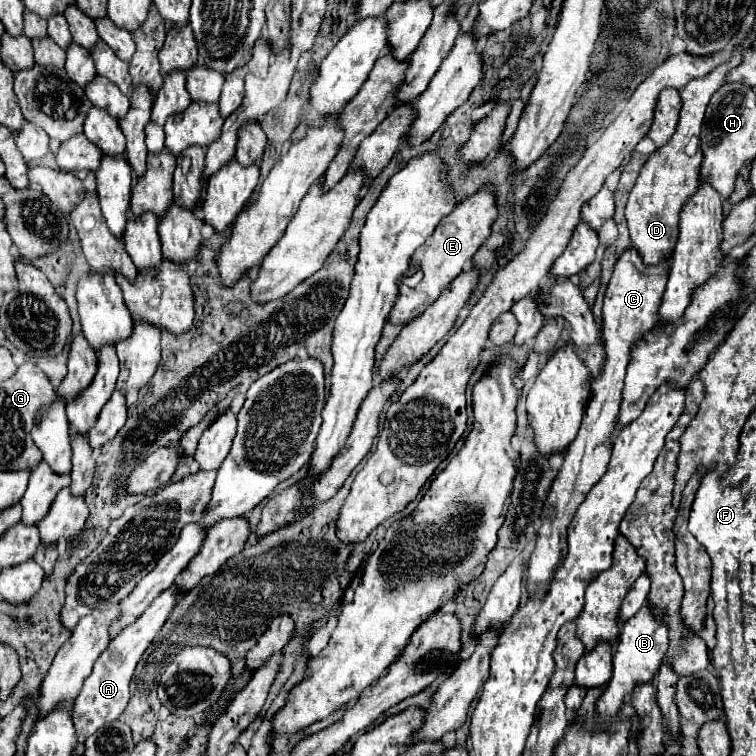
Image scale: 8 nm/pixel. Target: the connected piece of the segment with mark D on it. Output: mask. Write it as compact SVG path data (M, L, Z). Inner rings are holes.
M735 50L733 58L727 64L717 66L713 72L709 72L703 78L691 80L685 88L679 90L683 98L679 126L673 138L663 148L657 148L649 156L629 194L625 206L625 218L631 234L631 248L639 252L645 266L657 266L673 256L673 248L677 244L677 234L679 234L679 214L685 202L699 188L699 164L703 160L701 146L699 146L699 132L701 132L705 108L709 104L711 94L725 84L725 74L731 68L735 68L739 62L741 62L741 50Z

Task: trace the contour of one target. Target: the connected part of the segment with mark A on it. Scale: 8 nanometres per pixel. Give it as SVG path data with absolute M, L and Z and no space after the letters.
M173 584L173 588L167 588L165 592L161 592L161 596L157 596L153 600L153 604L149 604L149 608L135 620L135 624L129 624L129 628L125 628L125 632L121 632L121 636L115 636L111 640L109 648L99 656L99 660L93 666L91 676L85 680L77 700L73 704L73 722L75 722L79 742L83 742L87 736L97 732L101 726L105 726L121 716L121 712L125 710L125 706L129 702L129 682L131 682L137 662L141 660L147 646L153 642L157 632L163 628L165 620L169 618L169 614L177 606L177 602L183 598L183 594L185 594L183 588L177 584Z

